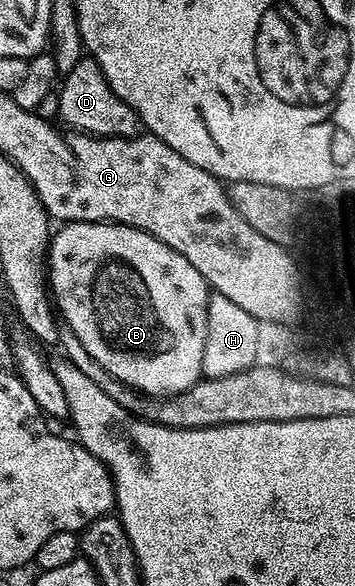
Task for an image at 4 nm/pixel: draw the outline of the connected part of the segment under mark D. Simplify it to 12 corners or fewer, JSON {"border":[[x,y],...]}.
{"border":[[83,55],[64,74],[57,120],[92,137],[136,137],[142,121]]}

